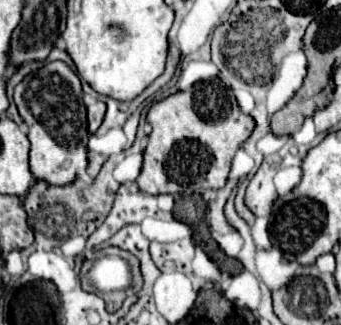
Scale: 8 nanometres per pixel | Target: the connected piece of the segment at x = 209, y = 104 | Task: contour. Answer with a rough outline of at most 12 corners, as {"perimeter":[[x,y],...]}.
{"perimeter":[[221,80],[155,102],[137,186],[223,188],[255,128]]}

